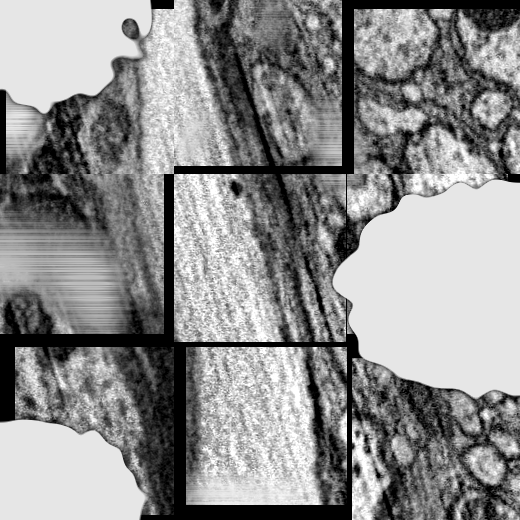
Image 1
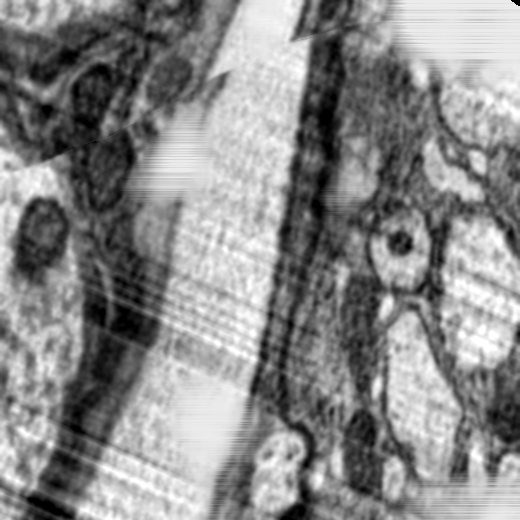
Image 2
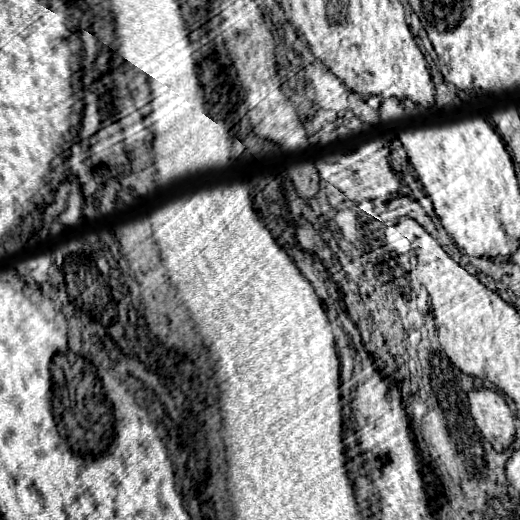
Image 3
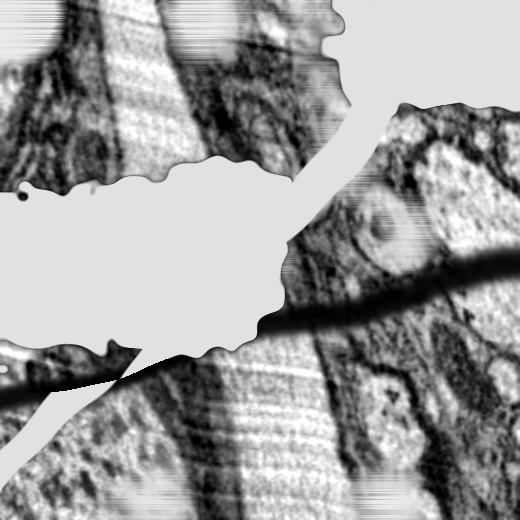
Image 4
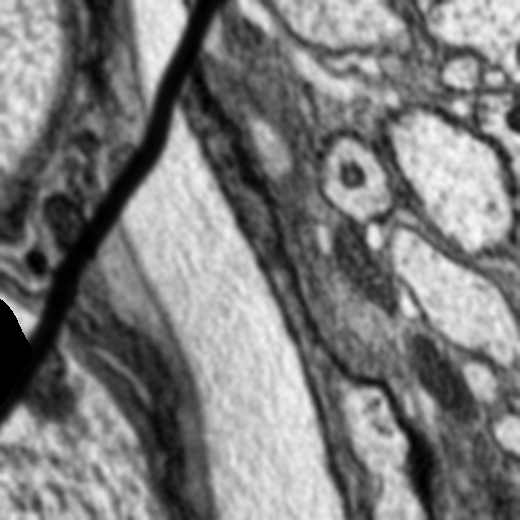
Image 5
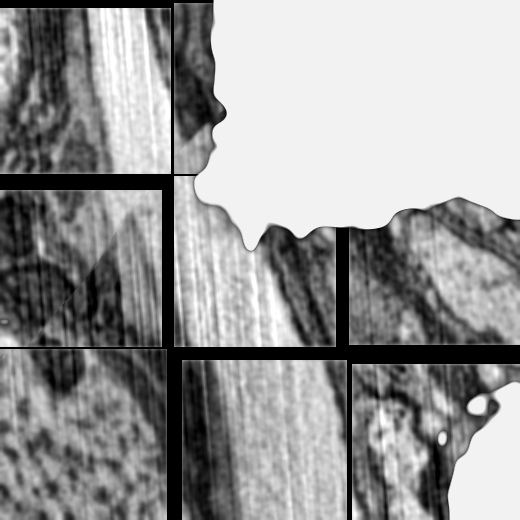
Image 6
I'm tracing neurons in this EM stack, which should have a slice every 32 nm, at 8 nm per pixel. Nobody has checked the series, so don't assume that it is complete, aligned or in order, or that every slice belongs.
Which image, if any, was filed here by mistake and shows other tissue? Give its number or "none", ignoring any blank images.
none

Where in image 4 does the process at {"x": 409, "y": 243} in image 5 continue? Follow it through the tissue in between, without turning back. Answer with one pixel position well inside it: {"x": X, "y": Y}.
{"x": 490, "y": 289}

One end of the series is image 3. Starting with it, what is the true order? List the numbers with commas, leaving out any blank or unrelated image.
3, 5, 4, 2, 6, 1

